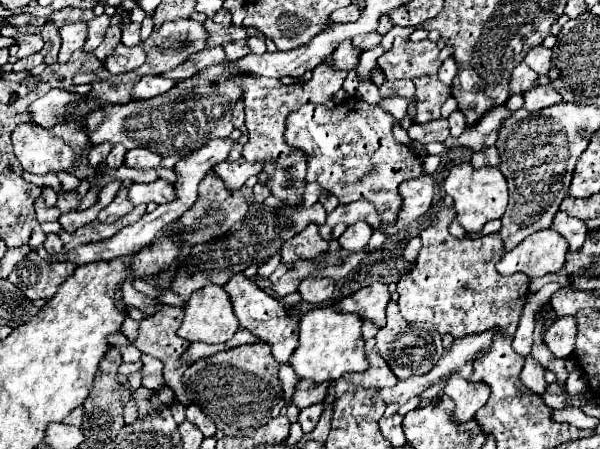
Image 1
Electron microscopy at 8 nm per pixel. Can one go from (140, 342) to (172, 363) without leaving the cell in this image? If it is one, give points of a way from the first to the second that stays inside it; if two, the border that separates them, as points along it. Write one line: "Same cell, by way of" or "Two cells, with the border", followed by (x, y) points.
Same cell, by way of (156, 352)

